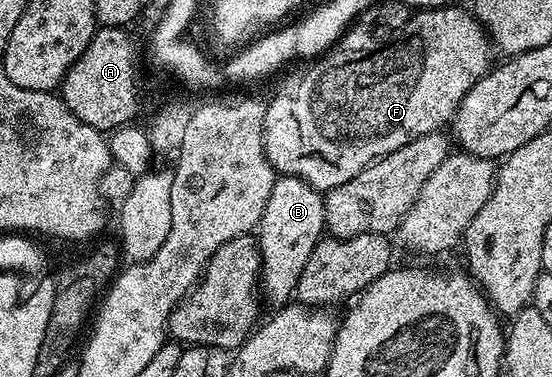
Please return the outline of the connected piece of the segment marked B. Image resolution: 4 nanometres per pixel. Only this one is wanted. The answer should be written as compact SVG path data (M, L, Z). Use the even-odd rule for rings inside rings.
M276 176L273 191L269 191L269 203L265 203L265 211L257 226L257 244L261 262L261 293L267 296L271 307L282 307L292 300L297 283L301 279L301 271L305 271L305 263L309 263L309 255L313 255L313 247L325 233L323 224L323 198L320 190L314 189L300 177Z

